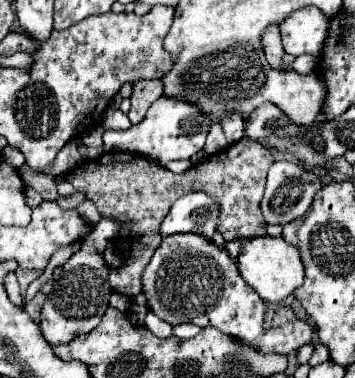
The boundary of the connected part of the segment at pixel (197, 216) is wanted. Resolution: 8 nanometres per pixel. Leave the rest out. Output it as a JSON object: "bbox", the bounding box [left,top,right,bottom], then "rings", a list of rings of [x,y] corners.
{"bbox":[160,192,220,238],"rings":[[[190,192],[178,198],[160,226],[162,238],[170,234],[194,232],[212,238],[220,218],[218,202],[206,192]]]}

